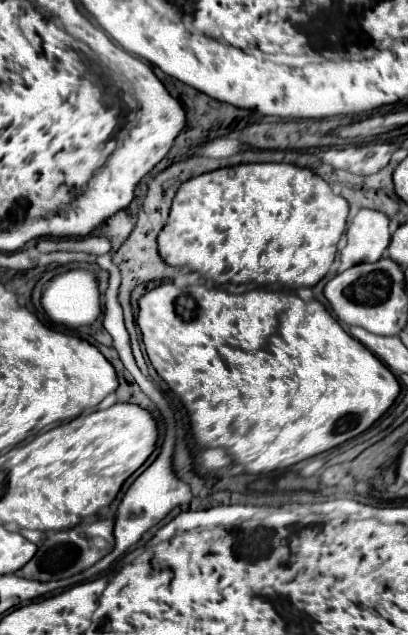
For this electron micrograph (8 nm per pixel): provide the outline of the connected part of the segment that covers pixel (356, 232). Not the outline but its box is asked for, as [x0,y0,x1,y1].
[338,210,392,272]

